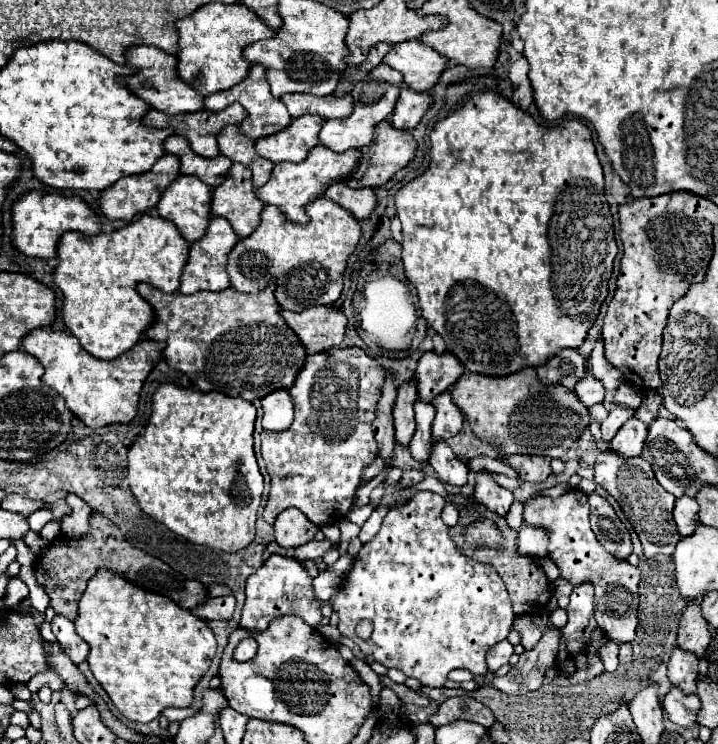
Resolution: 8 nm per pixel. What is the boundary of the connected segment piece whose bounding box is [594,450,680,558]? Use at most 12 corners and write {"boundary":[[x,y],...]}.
{"boundary":[[600,452],[594,480],[620,504],[646,558],[674,554],[676,498],[644,458]]}

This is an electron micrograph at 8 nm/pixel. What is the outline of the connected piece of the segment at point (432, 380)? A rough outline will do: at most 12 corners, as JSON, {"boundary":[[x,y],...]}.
{"boundary":[[424,352],[418,396],[430,402],[464,374],[450,352]]}

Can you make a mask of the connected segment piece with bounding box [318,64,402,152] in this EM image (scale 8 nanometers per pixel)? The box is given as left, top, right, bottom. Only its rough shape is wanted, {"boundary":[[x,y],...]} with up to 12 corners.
{"boundary":[[380,64],[352,90],[354,112],[322,124],[334,152],[370,144],[390,116],[402,76]]}

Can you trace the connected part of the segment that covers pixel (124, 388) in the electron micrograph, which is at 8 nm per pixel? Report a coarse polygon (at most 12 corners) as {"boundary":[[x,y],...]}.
{"boundary":[[38,328],[22,348],[42,384],[92,430],[136,416],[162,342],[112,360],[70,332]]}

